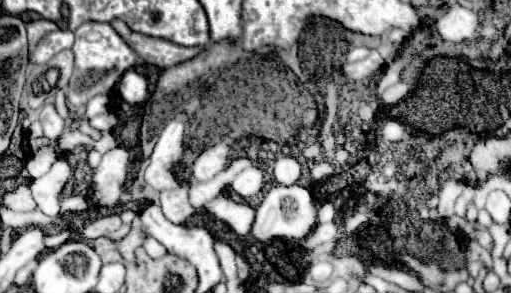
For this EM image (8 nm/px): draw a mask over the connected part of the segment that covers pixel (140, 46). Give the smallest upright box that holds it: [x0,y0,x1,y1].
[111,21,203,69]

